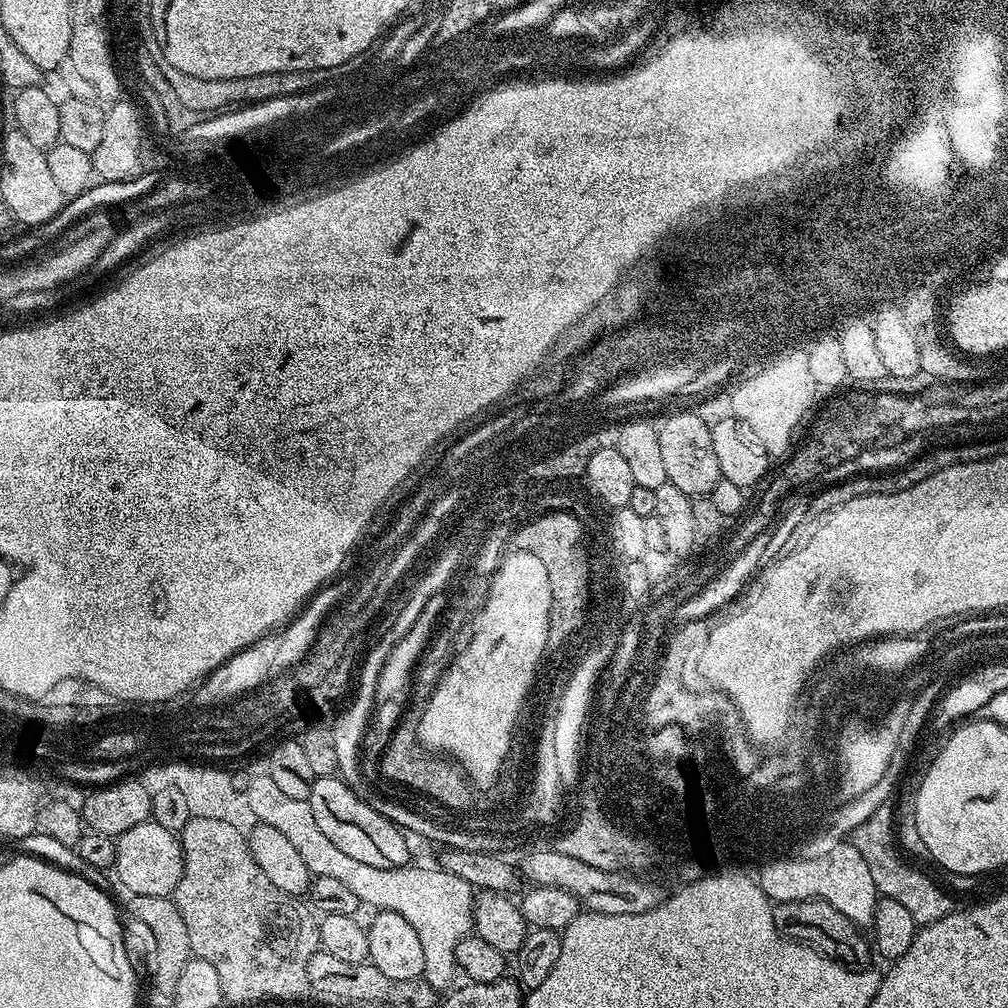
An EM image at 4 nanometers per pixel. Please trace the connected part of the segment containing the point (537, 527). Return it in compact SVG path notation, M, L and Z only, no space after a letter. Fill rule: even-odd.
M548 516L548 520L540 520L540 524L532 524L532 528L515 533L520 544L527 546L529 552L535 552L542 561L542 568L550 581L551 605L546 611L546 632L552 636L552 640L560 640L560 636L568 636L568 632L580 624L580 616L584 616L584 552L580 552L580 527L575 519L568 520L568 516Z

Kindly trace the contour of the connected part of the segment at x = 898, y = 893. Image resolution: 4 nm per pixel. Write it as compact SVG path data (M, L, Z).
M885 806L875 810L870 818L852 831L850 842L858 850L858 854L866 858L866 866L870 866L870 878L874 878L876 891L883 899L900 903L910 914L910 918L914 918L917 926L938 922L938 918L953 912L954 903L952 904L951 898L947 896L949 893L940 884L941 889L926 873L919 872L918 869L911 868L907 864L909 861L905 859L898 847L894 812L890 808Z

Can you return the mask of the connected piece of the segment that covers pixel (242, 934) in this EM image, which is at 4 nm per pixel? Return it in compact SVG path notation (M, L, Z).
M193 816L179 833L184 851L184 869L178 882L174 899L178 914L186 922L186 934L190 934L192 955L197 960L210 962L218 973L220 985L228 996L236 1000L254 996L297 996L301 1001L310 992L308 963L315 952L321 951L320 925L317 917L301 901L286 890L278 890L266 874L254 862L250 854L248 837L230 822L218 822L218 818Z

